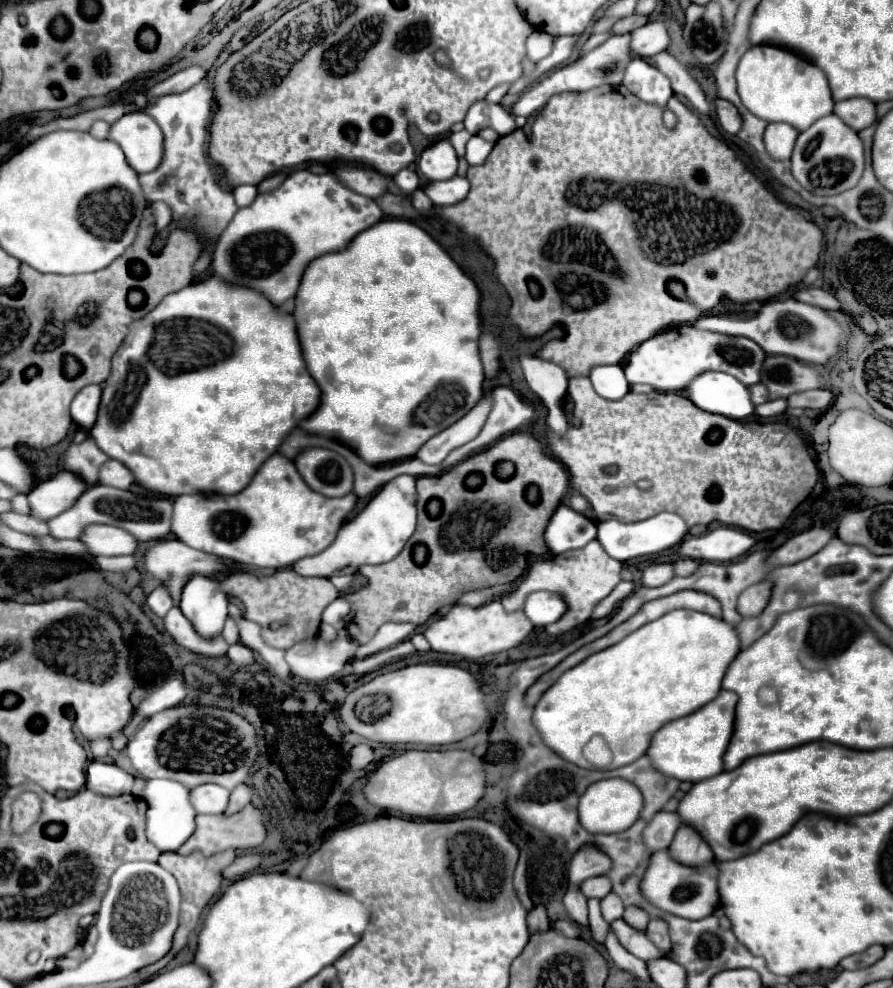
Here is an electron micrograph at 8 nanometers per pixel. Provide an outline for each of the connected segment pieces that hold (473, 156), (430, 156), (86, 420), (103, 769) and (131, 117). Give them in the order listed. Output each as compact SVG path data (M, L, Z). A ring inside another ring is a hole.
M472 136L470 142L468 142L468 146L466 146L466 160L472 166L484 164L486 158L488 158L488 154L490 154L490 150L492 150L492 144L490 142L482 140L480 136Z
M440 140L422 152L418 168L428 180L450 180L456 176L458 156L448 140Z
M94 384L82 388L72 400L72 420L84 430L90 430L98 418L100 396L102 396L102 388Z
M92 762L86 770L86 788L102 796L130 794L132 784L134 784L134 776L112 764L108 766L102 762Z
M132 112L112 124L110 140L118 142L128 164L138 172L152 172L164 156L164 136L152 118L144 112Z

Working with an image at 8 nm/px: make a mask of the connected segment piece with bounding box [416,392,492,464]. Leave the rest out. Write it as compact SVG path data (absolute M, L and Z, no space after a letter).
M486 392L482 396L482 400L464 418L460 418L460 422L452 424L450 428L442 430L434 438L430 438L422 446L422 450L416 454L418 460L422 460L424 464L440 464L452 450L456 450L458 446L476 438L476 434L484 426L484 418L488 416L490 406L492 406L492 400L490 400L490 394Z

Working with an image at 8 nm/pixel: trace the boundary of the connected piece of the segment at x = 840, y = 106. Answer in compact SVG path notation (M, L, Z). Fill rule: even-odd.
M850 98L844 102L836 102L834 114L840 114L840 118L848 122L848 126L860 132L876 120L876 104L872 104L872 100L868 98Z

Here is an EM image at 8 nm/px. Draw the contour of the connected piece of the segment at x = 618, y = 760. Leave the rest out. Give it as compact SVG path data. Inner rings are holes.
M672 610L662 618L632 632L622 642L592 654L548 688L534 708L534 722L548 748L564 760L588 770L614 770L646 754L652 734L664 724L688 716L714 700L722 690L722 678L740 652L736 628L722 618L696 610Z

